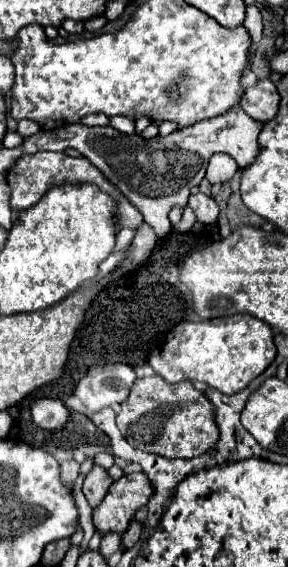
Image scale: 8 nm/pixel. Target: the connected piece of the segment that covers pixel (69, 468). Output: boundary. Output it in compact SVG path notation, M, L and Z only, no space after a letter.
M64 462L60 466L60 476L62 476L62 482L68 486L68 492L74 494L74 484L76 484L76 478L78 478L78 462Z

